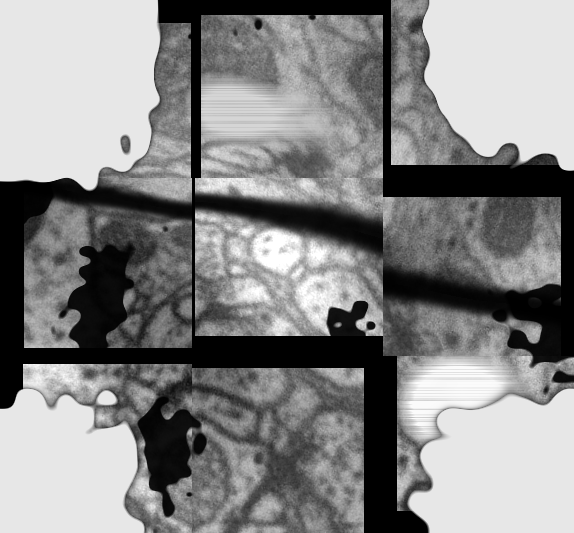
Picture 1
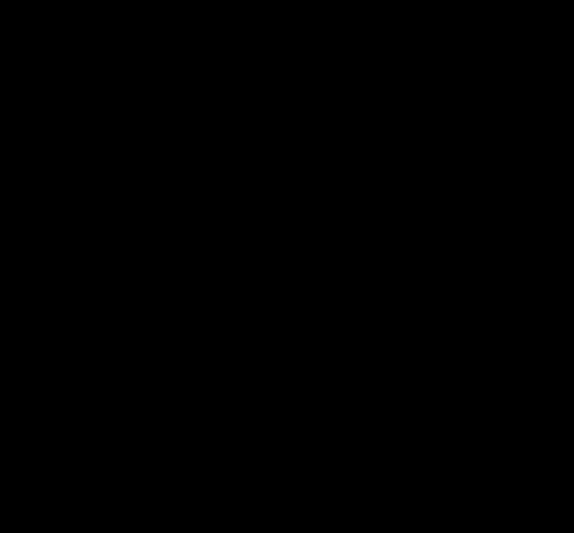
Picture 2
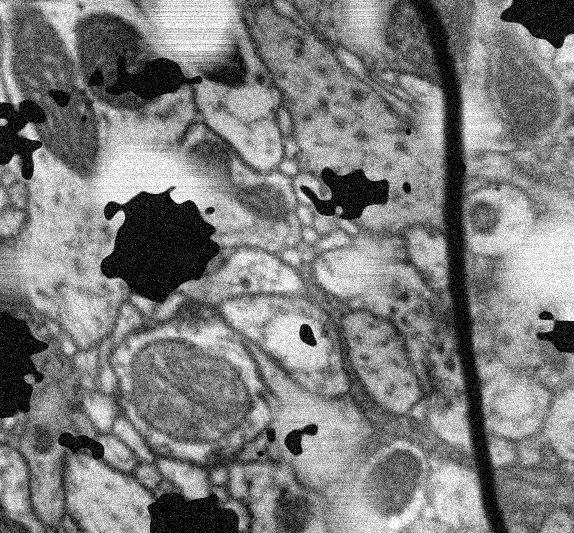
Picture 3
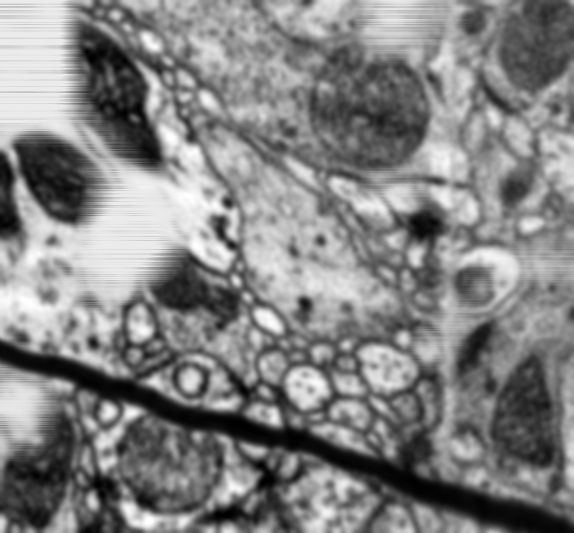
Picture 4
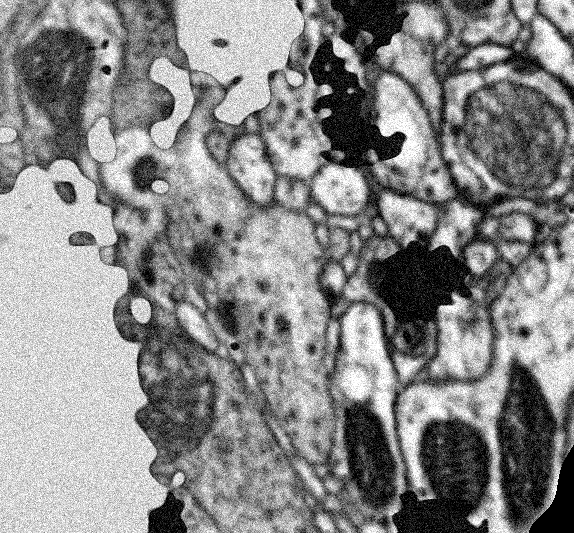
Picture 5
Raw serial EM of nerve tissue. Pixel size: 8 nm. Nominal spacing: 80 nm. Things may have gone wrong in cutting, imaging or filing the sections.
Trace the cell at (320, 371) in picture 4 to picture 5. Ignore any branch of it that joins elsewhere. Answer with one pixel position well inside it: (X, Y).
(338, 188)

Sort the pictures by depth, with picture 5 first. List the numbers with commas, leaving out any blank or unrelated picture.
5, 3, 1, 4

